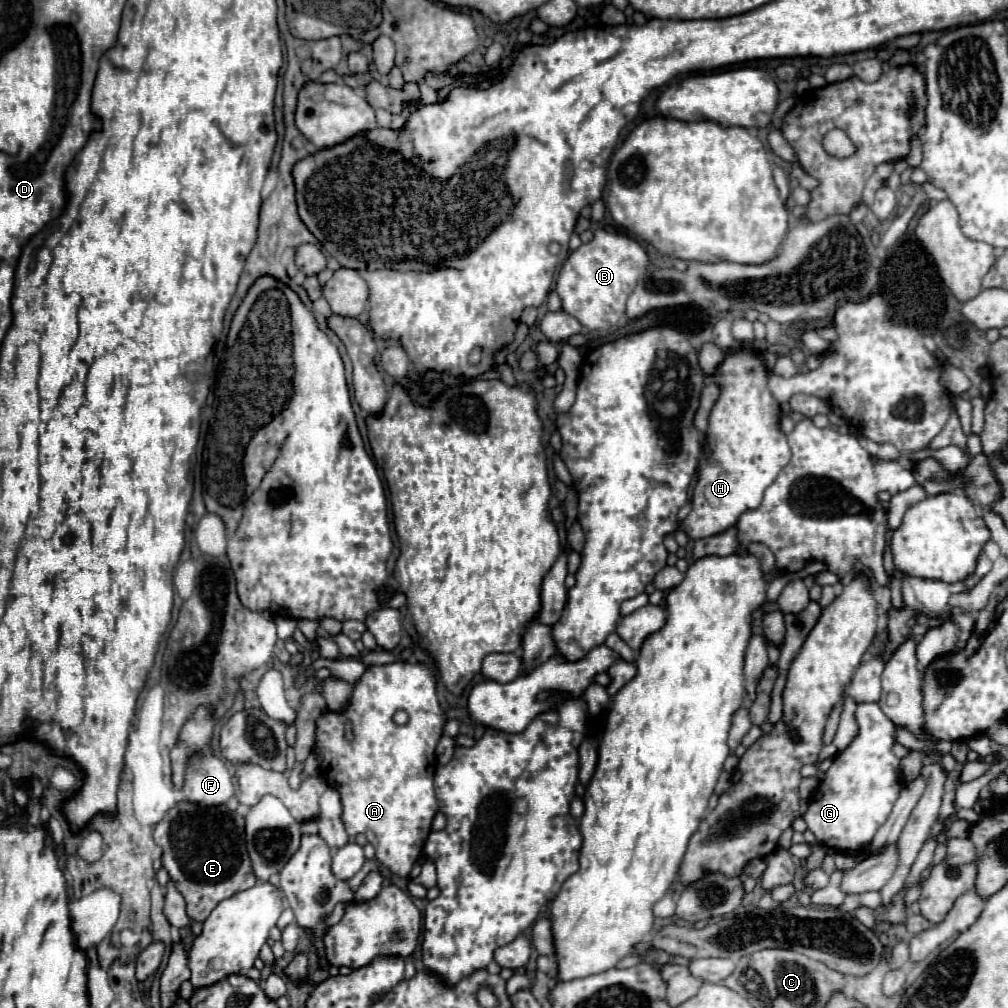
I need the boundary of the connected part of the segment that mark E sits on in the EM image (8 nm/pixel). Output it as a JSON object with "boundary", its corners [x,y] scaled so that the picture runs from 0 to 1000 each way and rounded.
{"boundary":[[[180,796],[154,819],[152,831],[154,837],[162,841],[162,861],[182,887],[186,909],[193,915],[201,915],[217,893],[255,877],[253,867],[249,867],[249,853],[243,841],[241,810],[225,800],[197,802],[193,798]]]}

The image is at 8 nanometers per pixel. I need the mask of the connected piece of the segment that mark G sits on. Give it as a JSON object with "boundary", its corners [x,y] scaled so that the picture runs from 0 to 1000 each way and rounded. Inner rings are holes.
{"boundary":[[[850,698],[848,716],[852,720],[850,730],[828,750],[797,808],[811,835],[816,839],[826,837],[828,843],[850,843],[864,835],[892,790],[892,752],[884,746],[888,718],[874,706],[872,698]]]}

